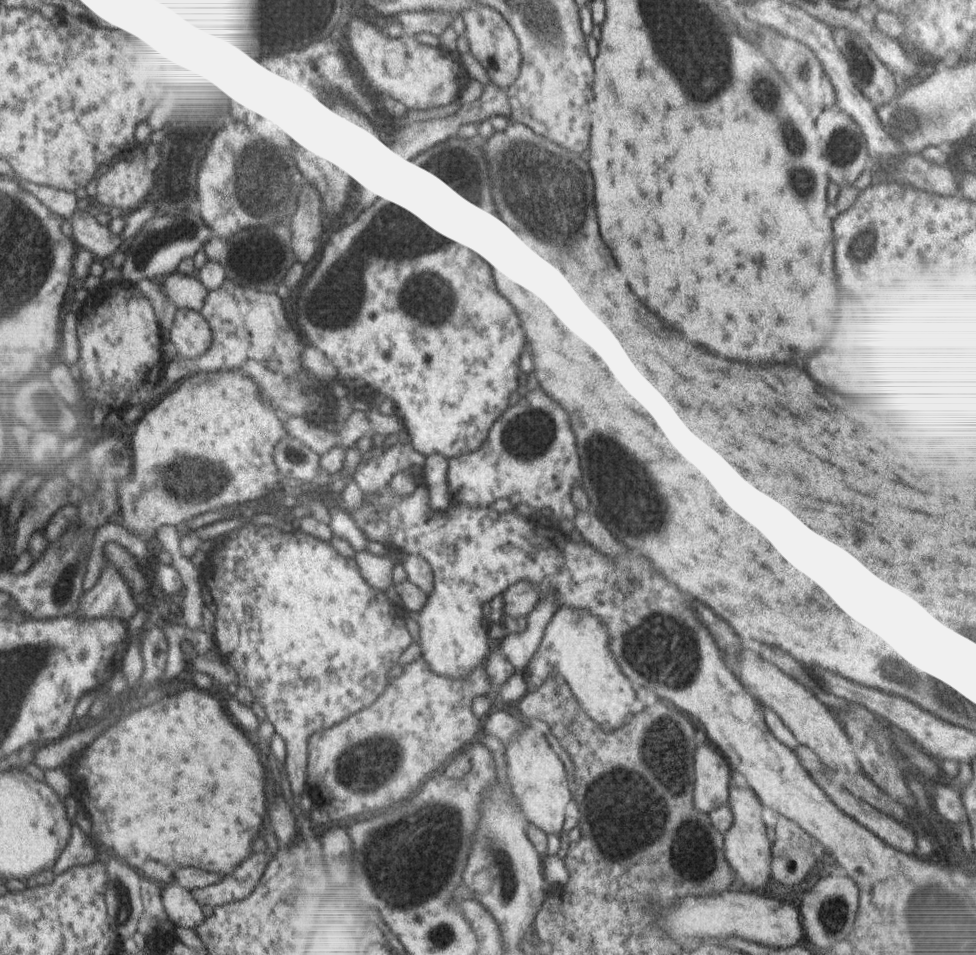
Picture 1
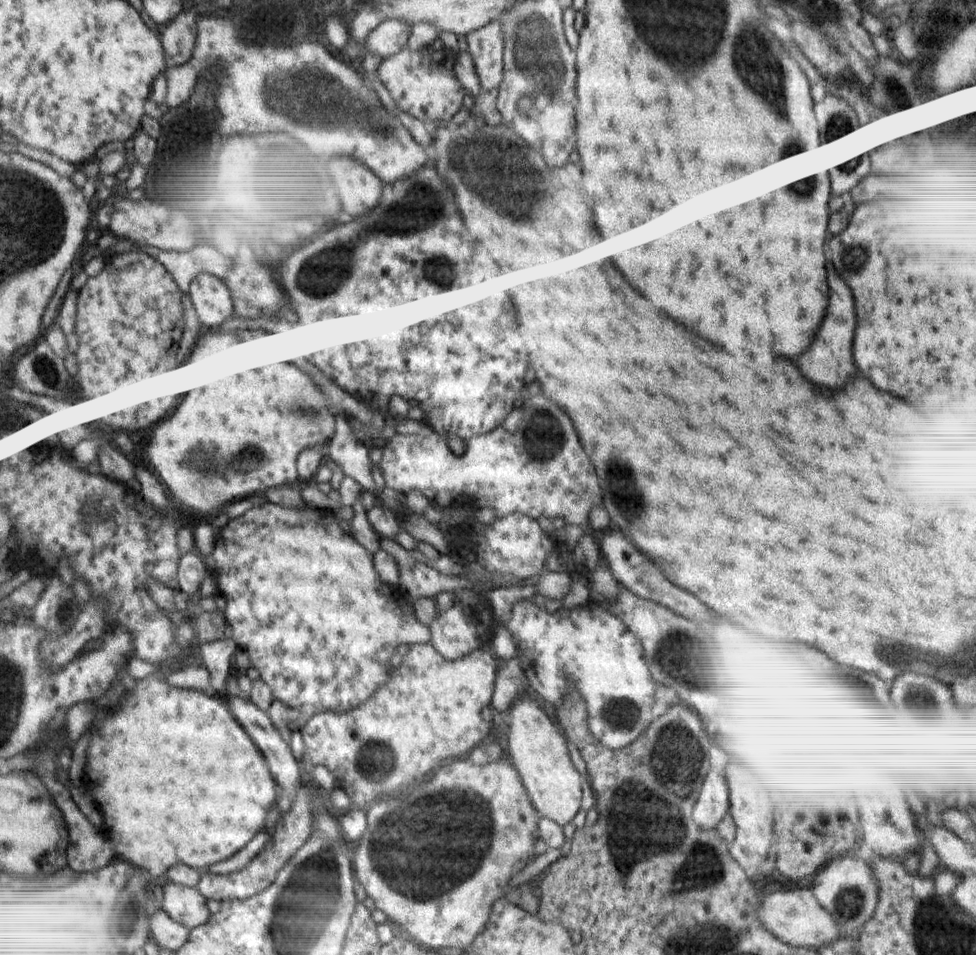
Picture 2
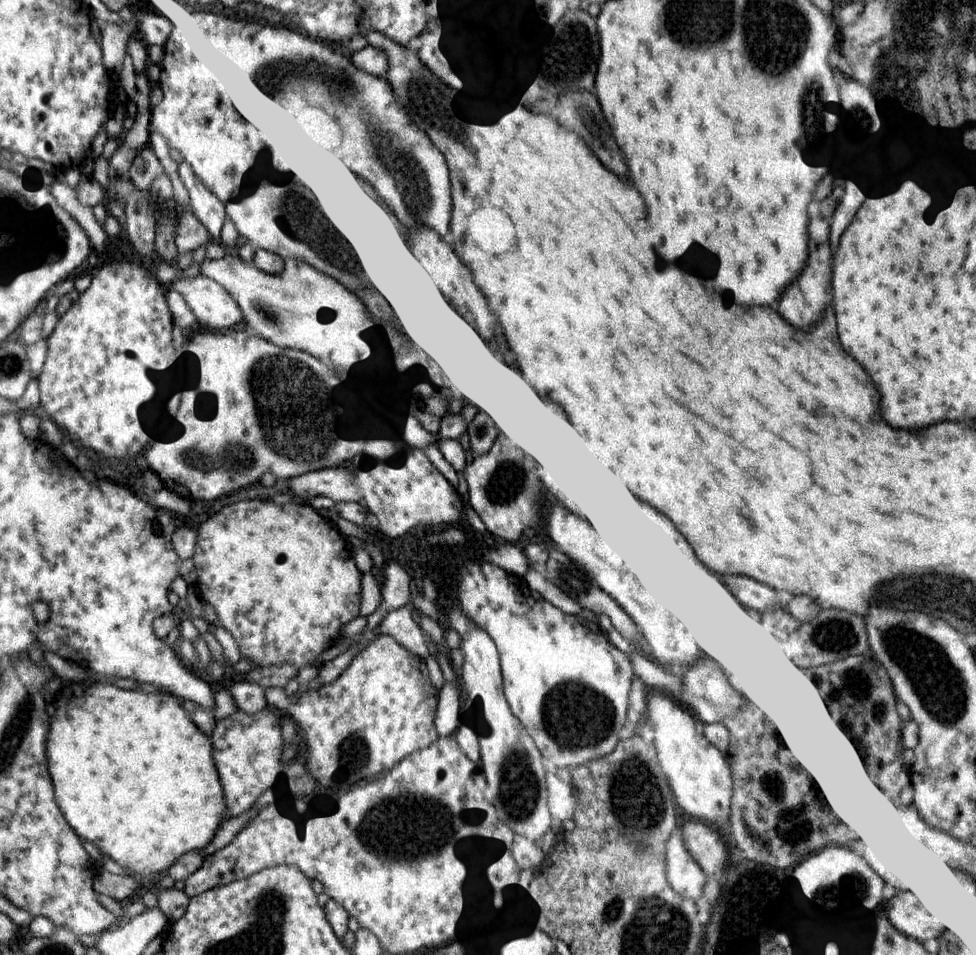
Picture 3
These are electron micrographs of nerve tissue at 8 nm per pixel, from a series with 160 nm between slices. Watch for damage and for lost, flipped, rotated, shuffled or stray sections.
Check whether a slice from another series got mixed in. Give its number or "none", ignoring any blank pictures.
none

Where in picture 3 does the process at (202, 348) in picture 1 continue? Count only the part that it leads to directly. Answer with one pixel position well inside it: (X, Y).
(213, 306)

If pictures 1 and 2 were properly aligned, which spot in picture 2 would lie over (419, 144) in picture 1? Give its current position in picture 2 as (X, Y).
(406, 157)

